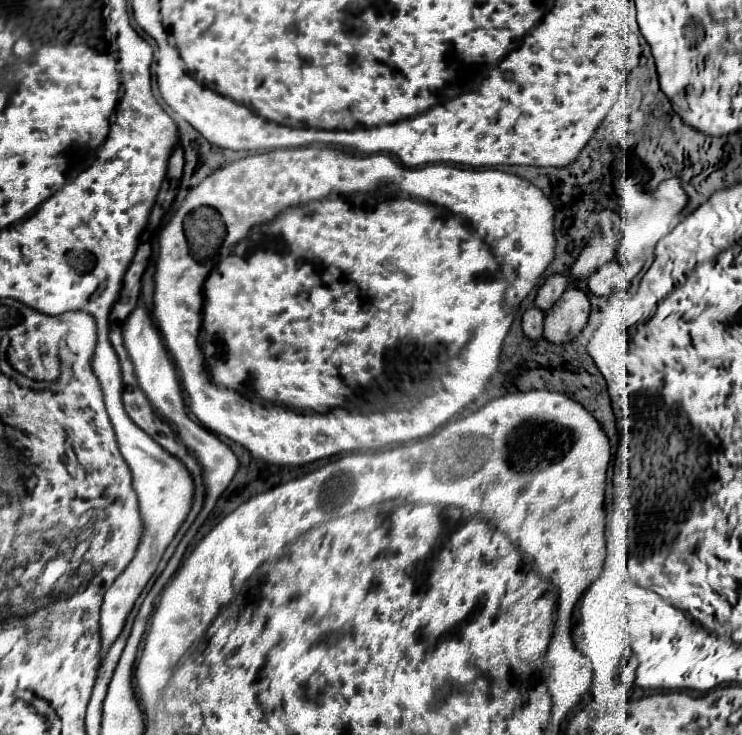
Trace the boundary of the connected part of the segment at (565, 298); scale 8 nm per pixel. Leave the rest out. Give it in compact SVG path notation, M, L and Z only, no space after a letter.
M569 288L545 316L545 338L551 344L567 344L585 328L591 304L585 292Z

